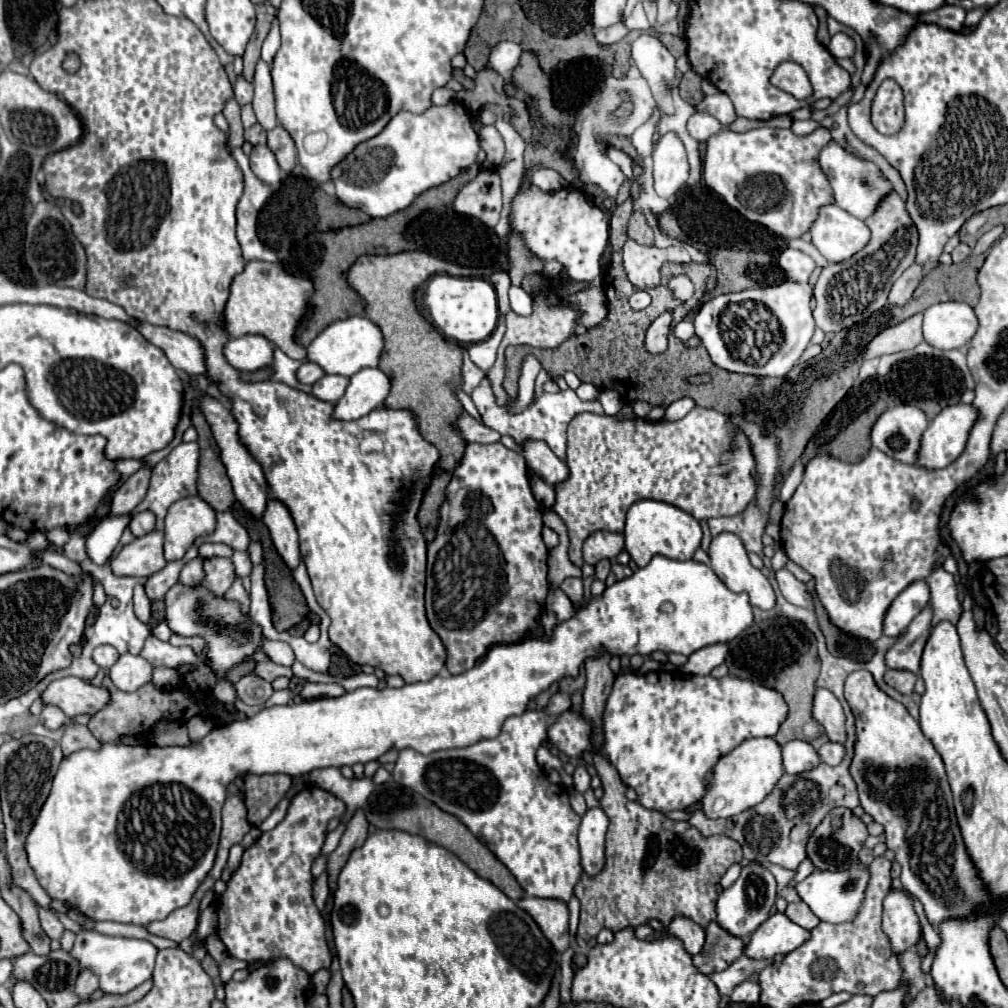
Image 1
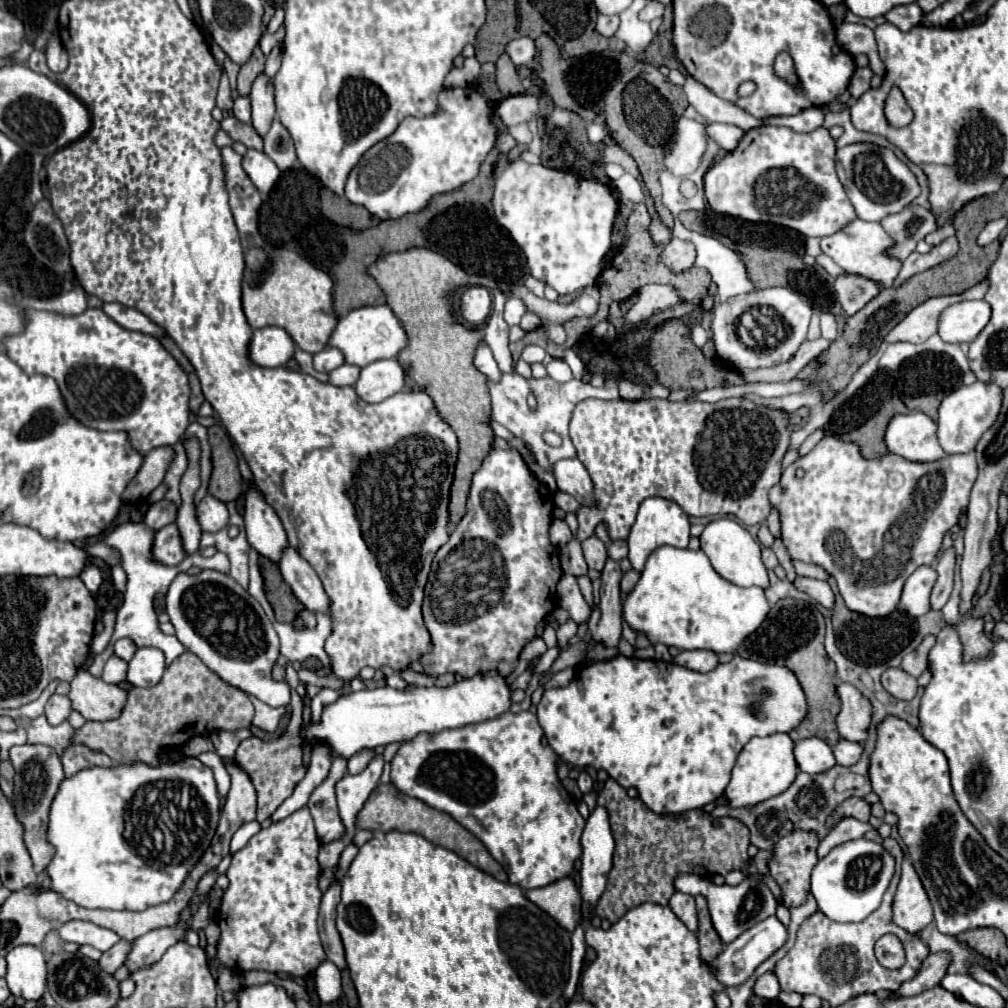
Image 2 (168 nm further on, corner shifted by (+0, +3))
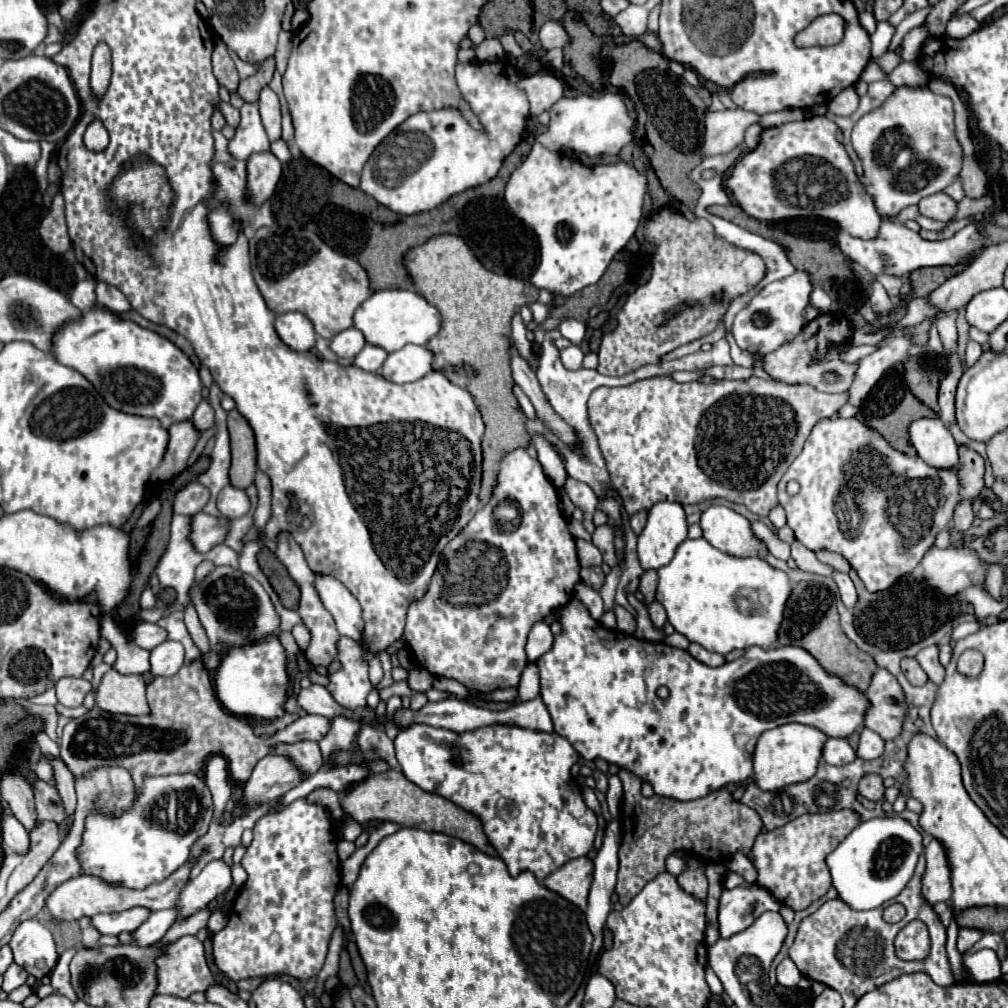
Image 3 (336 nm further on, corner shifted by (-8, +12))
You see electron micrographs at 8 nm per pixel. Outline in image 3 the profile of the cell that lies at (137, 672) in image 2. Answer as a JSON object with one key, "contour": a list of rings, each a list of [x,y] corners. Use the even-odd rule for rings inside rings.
{"contour":[[[167,640],[151,650],[151,672],[155,676],[173,676],[185,662],[185,648],[181,642]]]}

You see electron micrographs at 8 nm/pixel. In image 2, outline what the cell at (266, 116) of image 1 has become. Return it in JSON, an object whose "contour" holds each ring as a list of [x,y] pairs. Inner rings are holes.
{"contour":[[[261,73],[255,79],[249,97],[253,105],[253,127],[263,137],[275,118],[275,91],[273,91],[273,81],[267,73]]]}

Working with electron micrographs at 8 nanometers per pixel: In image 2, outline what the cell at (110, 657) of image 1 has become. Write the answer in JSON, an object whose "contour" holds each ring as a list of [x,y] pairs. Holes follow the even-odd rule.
{"contour":[[[119,639],[119,641],[113,645],[113,655],[121,657],[123,661],[131,659],[133,653],[135,653],[135,645],[133,645],[129,639]]]}

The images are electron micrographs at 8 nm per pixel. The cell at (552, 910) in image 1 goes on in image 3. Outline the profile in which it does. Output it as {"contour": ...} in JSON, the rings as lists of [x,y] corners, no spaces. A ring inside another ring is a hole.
{"contour":[[[587,856],[569,860],[557,872],[545,878],[545,886],[579,908],[587,906],[587,894],[593,880],[593,860]]]}

